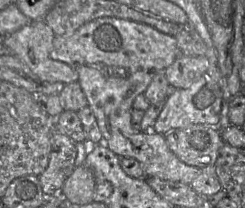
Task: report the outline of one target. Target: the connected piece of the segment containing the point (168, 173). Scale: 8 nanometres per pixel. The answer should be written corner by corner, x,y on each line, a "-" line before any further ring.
102,17
70,34
56,36
49,56
68,64
77,72
77,82
96,117
103,143
119,157
128,156
138,160
145,177
189,185
201,173
201,168
183,163
170,151
164,135
153,130
137,130
131,121
134,99
145,92
158,72
164,71
177,59
174,36
144,23

